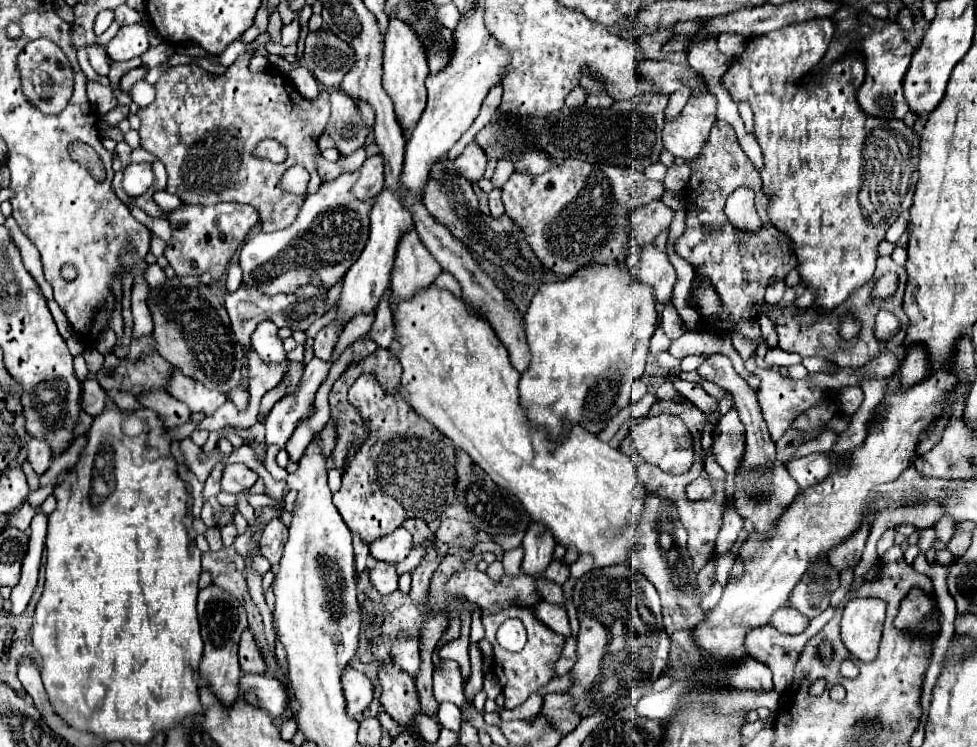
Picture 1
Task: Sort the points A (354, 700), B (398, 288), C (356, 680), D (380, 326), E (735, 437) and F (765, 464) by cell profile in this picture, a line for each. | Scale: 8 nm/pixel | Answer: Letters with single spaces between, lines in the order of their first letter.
A C
B
D
E
F

